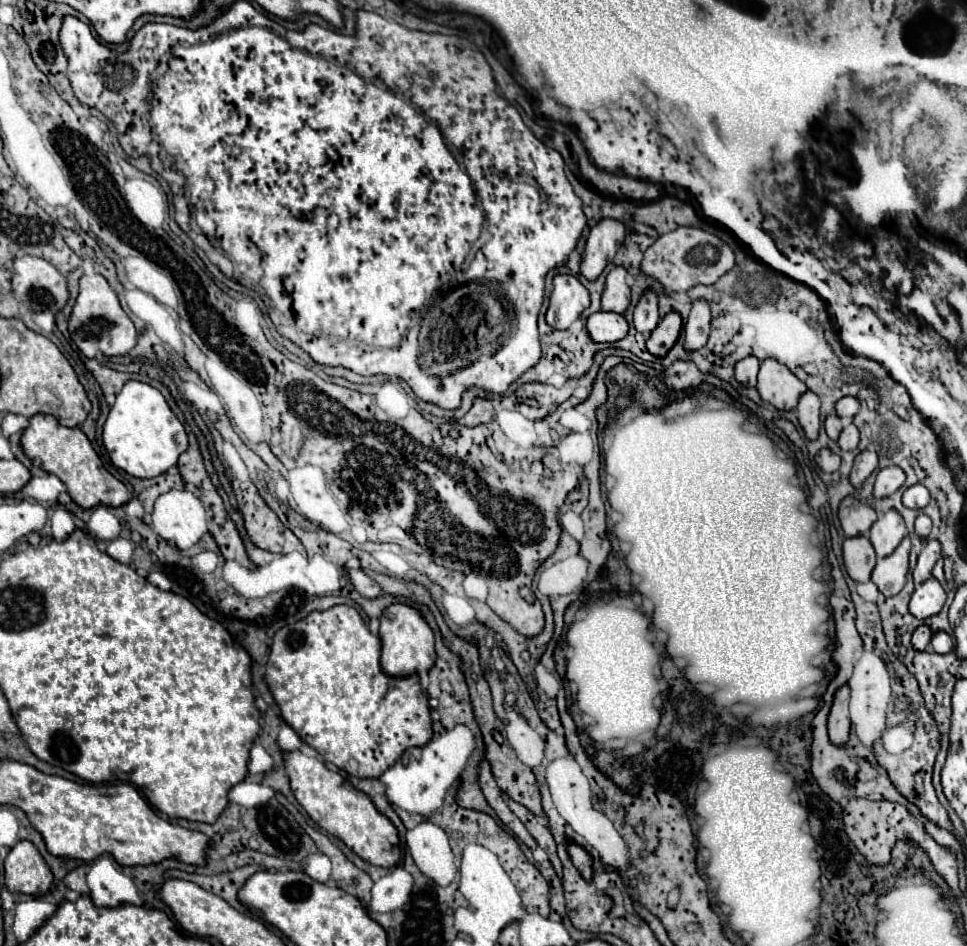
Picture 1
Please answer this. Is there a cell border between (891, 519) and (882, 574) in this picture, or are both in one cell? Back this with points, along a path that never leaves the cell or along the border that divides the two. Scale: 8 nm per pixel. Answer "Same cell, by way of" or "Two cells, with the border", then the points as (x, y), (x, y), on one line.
Two cells, with the border (876, 560), (884, 559), (891, 555), (899, 546), (899, 543), (909, 535)

